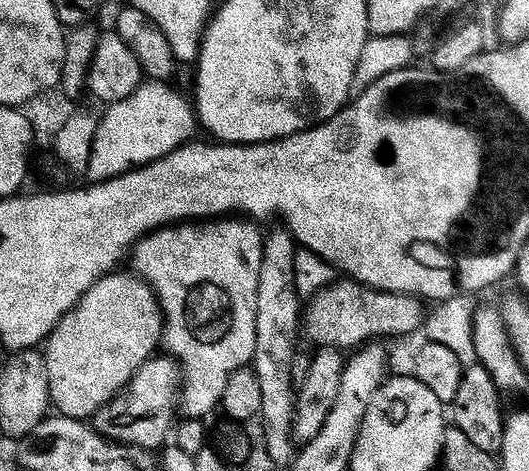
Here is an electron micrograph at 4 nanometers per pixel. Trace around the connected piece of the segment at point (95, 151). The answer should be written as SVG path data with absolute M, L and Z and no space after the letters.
M165 80L142 81L135 92L131 92L131 96L104 107L105 115L102 113L97 123L89 163L85 169L90 183L114 178L137 166L146 166L151 160L161 158L194 137L193 129L196 131L199 126L194 103L190 99L188 102L169 85Z

